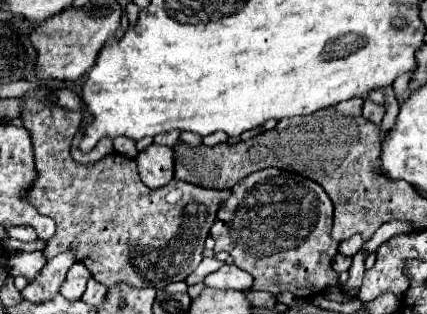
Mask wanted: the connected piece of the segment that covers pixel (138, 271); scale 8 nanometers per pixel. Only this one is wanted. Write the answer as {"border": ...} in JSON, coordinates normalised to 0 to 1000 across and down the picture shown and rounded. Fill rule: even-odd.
{"border":[[[89,290],[61,303],[61,334],[52,354],[56,404],[75,430],[80,462],[80,525],[84,525],[84,576],[70,602],[61,602],[56,627],[70,653],[80,653],[94,678],[122,691],[136,717],[126,755],[103,787],[108,825],[155,799],[159,787],[178,799],[178,825],[197,838],[220,889],[253,920],[276,901],[300,901],[309,914],[361,914],[379,920],[403,895],[431,895],[450,857],[473,831],[478,761],[492,742],[492,717],[506,697],[511,659],[543,621],[539,608],[478,602],[464,589],[445,589],[422,570],[403,570],[393,589],[351,602],[333,583],[323,557],[319,513],[304,500],[286,500],[281,487],[262,487],[262,500],[244,500],[244,513],[225,513],[225,525],[187,525],[164,494],[164,455],[171,427],[183,417],[192,363],[180,354],[150,354],[117,341],[108,328],[112,290]]]}

